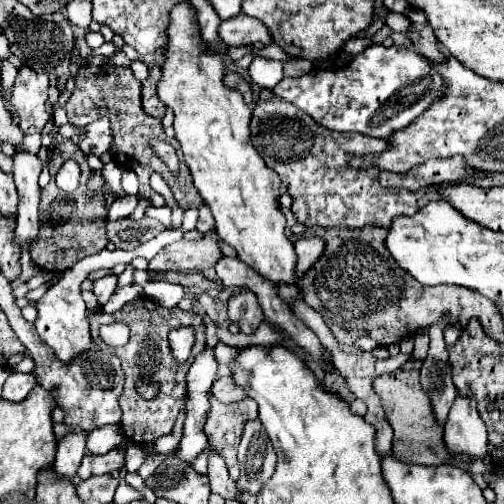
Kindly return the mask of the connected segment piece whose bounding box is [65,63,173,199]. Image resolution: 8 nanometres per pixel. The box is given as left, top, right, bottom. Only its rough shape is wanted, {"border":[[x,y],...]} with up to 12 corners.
{"border":[[83,65],[67,115],[75,127],[111,121],[113,159],[139,177],[167,165],[147,147],[165,139],[161,119],[143,111],[129,67]]}

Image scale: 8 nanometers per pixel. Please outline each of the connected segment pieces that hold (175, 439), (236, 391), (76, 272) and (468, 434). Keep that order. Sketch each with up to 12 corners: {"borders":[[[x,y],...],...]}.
{"borders":[[[186,408],[179,413],[173,431],[157,439],[145,453],[171,453],[183,433]],[[231,375],[219,377],[211,393],[223,403],[239,401],[245,391]],[[165,229],[137,249],[87,256],[37,303],[35,329],[69,363],[91,345],[81,283],[89,273],[153,259],[181,239]],[[455,399],[443,439],[451,455],[485,459],[475,399]]]}

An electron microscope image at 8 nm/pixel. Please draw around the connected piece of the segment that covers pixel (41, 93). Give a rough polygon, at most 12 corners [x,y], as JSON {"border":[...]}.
{"border":[[29,67],[17,73],[11,101],[23,133],[41,133],[47,75]]}

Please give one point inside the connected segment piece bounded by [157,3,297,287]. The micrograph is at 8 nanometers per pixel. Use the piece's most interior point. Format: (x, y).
(211, 124)

